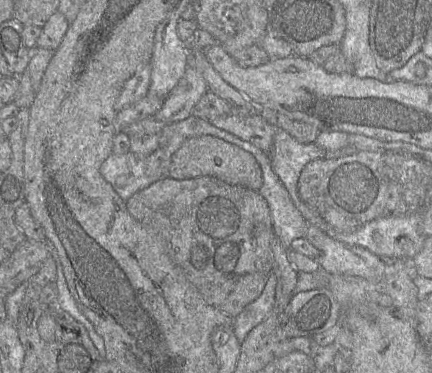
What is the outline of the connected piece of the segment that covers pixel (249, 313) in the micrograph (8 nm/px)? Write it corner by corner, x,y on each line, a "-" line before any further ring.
271,273
265,287
258,298
249,303
236,317
233,322
233,332
241,343
248,333
261,322
263,322
271,312
275,302
275,292
277,277

